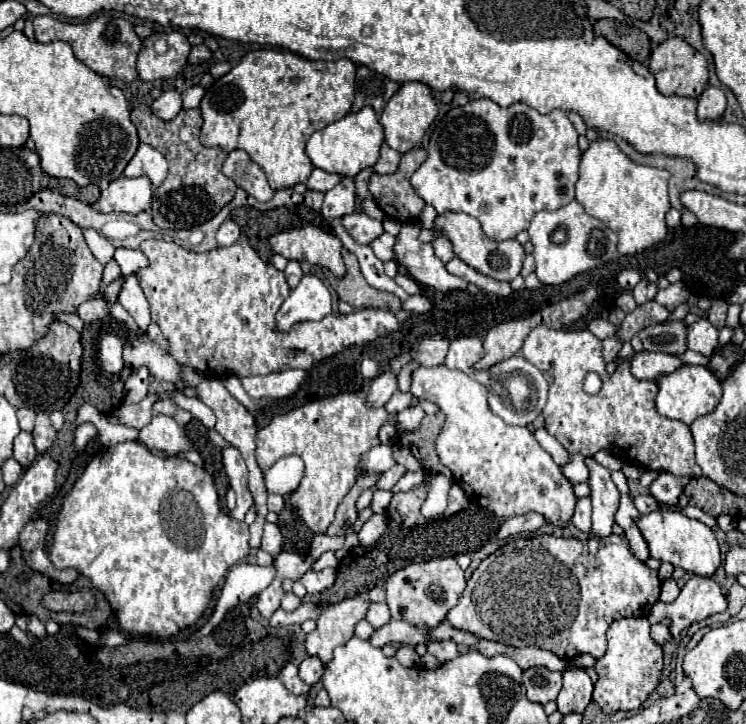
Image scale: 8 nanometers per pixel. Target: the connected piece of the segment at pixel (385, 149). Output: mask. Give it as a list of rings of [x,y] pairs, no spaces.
[[[386,143],[382,145],[380,149],[380,159],[378,163],[374,165],[374,171],[376,173],[394,173],[398,169],[398,163],[400,163],[400,153],[398,151],[392,151]]]

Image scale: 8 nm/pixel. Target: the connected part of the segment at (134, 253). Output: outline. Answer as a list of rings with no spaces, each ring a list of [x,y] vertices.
[[[116,249],[114,259],[118,261],[118,265],[126,277],[136,275],[138,269],[148,265],[148,259],[140,249]]]

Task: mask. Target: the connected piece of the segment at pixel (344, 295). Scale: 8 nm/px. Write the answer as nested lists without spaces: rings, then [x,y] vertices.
[[[344,251],[342,255],[344,255],[344,265],[346,265],[346,275],[342,279],[338,279],[332,273],[324,273],[330,287],[338,293],[340,301],[346,301],[348,305],[352,305],[356,309],[378,307],[378,309],[386,309],[392,313],[402,309],[402,301],[396,295],[376,291],[376,289],[368,287],[368,283],[364,283],[364,275],[360,275],[356,257],[350,251]]]

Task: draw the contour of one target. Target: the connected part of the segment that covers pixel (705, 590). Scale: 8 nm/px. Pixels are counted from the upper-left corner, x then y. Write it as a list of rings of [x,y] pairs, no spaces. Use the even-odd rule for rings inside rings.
[[[692,575],[682,587],[676,601],[672,603],[658,601],[652,607],[648,621],[660,623],[664,617],[668,617],[672,621],[670,633],[678,635],[682,629],[690,627],[694,621],[702,621],[714,613],[722,613],[726,605],[728,605],[726,597],[720,591],[718,583],[714,583],[710,577]]]

